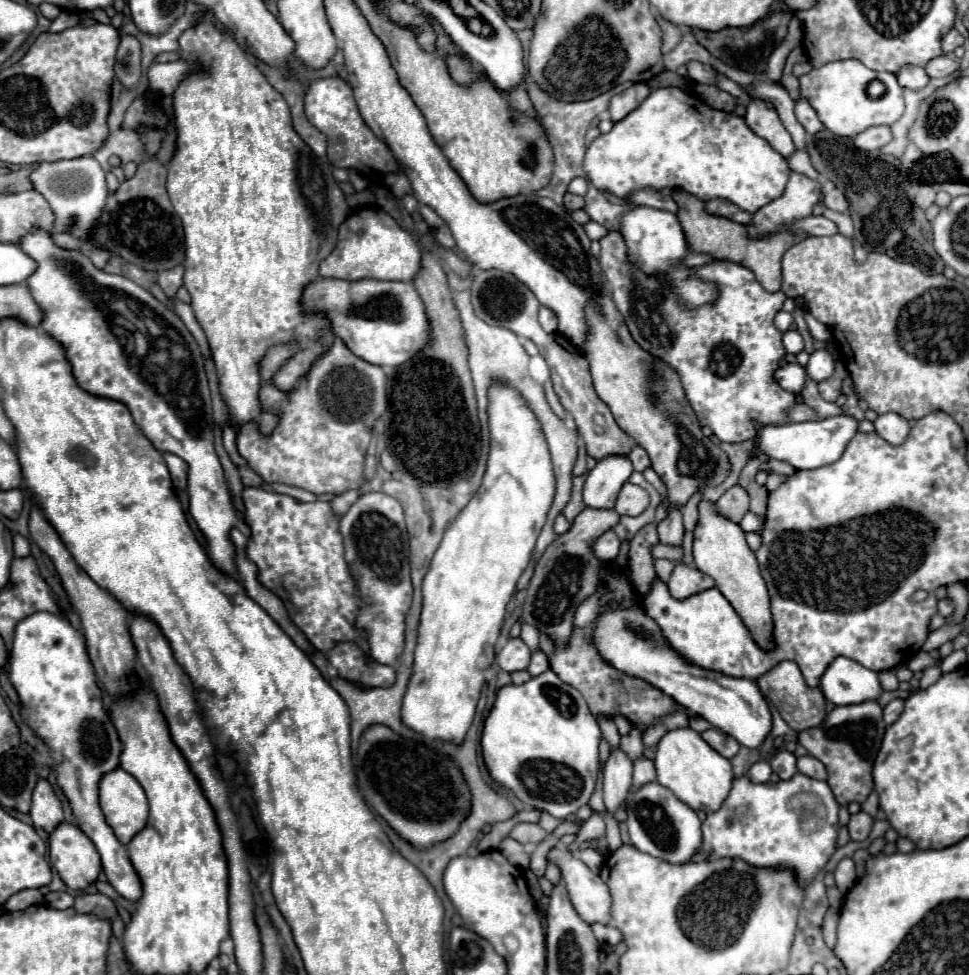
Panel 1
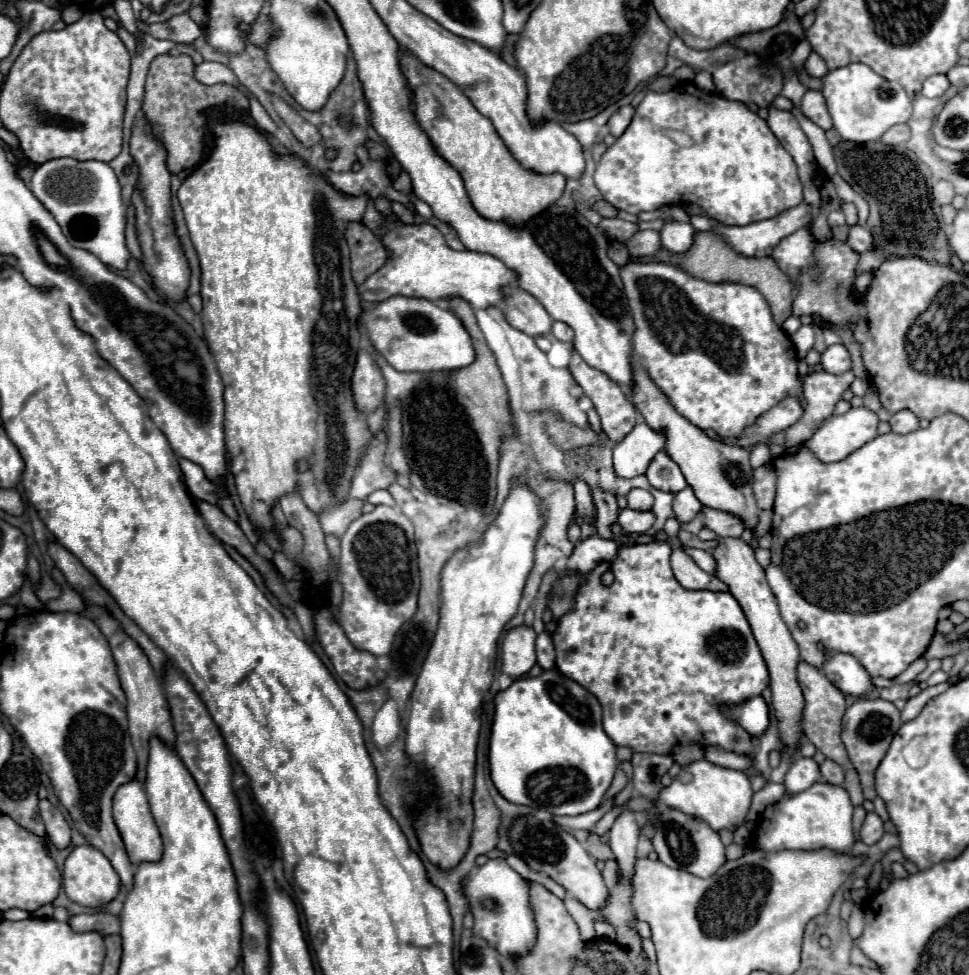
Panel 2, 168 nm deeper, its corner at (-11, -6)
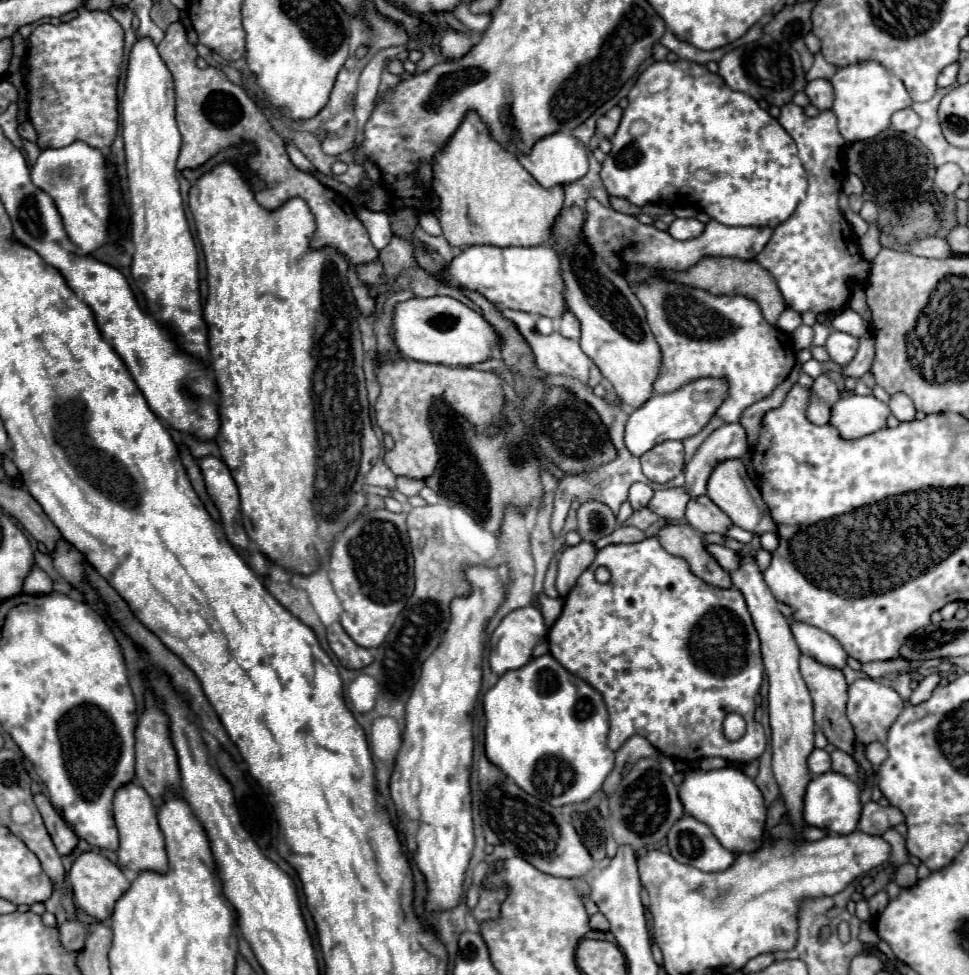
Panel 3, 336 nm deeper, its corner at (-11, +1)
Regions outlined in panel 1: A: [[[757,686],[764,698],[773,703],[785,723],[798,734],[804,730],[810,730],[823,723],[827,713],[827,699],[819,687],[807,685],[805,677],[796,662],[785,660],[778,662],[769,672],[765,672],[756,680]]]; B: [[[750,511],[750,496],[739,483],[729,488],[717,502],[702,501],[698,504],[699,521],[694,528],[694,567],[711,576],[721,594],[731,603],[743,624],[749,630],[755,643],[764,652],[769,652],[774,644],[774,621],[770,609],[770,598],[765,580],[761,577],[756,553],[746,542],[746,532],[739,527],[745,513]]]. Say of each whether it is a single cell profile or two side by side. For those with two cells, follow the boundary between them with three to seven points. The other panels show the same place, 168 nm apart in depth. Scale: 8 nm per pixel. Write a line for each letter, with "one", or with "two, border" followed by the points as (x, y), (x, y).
A: one
B: two, border (714, 503), (713, 510), (719, 516), (726, 517), (738, 524)

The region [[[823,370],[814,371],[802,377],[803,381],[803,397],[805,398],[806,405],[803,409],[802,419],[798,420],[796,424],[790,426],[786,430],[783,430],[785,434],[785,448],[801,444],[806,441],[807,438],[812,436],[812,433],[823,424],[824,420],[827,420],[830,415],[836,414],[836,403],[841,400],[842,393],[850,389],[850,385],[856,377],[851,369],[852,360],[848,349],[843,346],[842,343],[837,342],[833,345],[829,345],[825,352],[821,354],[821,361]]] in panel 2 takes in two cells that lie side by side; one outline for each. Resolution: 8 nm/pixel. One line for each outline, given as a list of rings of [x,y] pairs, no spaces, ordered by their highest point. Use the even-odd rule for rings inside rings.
[[[837,342],[829,345],[825,352],[821,354],[820,364],[824,371],[838,376],[851,369],[852,360],[848,349],[842,343]]]
[[[852,369],[844,374],[835,376],[824,370],[814,371],[802,377],[803,397],[806,405],[802,419],[796,424],[783,430],[785,434],[785,448],[801,444],[827,420],[836,414],[836,403],[841,400],[842,393],[850,389],[853,380],[857,378]]]

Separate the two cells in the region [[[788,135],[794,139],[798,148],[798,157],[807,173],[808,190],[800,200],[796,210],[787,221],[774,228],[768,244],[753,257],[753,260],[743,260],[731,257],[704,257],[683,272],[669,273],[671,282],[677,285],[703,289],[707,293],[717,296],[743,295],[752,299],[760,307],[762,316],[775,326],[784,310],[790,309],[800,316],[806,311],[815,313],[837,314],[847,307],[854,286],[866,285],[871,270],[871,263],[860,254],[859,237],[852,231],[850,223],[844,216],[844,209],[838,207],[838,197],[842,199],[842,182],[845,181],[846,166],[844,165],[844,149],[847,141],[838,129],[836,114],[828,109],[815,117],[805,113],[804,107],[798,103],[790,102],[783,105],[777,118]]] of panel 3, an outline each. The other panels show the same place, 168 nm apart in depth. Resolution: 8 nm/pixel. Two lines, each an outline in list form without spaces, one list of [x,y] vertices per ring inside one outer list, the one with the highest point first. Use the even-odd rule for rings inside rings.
[[[790,102],[780,109],[777,120],[796,142],[798,157],[802,160],[802,166],[807,173],[808,190],[792,216],[774,228],[768,244],[756,257],[753,257],[753,260],[774,277],[787,309],[794,310],[800,316],[806,311],[812,311],[815,315],[819,313],[834,315],[847,307],[854,286],[867,284],[871,270],[871,263],[862,257],[858,249],[859,237],[854,234],[850,223],[846,220],[844,209],[840,210],[838,207],[838,197],[841,199],[843,197],[842,182],[847,179],[846,174],[848,174],[843,155],[848,144],[838,129],[836,114],[831,109],[810,117],[805,113],[803,106]]]
[[[704,257],[686,271],[669,273],[669,279],[671,282],[677,283],[677,285],[703,289],[703,291],[717,296],[743,295],[748,297],[748,299],[752,299],[758,304],[764,319],[773,326],[778,322],[780,314],[786,310],[786,304],[782,294],[780,294],[776,280],[754,260],[731,257]]]

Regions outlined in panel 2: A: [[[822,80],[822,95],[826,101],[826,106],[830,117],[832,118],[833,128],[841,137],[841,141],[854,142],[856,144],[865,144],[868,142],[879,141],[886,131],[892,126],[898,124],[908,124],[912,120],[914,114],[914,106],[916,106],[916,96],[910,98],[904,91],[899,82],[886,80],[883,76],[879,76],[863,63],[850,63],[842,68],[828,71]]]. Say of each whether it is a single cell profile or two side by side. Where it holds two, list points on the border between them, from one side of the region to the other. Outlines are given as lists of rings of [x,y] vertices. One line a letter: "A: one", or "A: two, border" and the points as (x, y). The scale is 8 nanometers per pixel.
A: one

